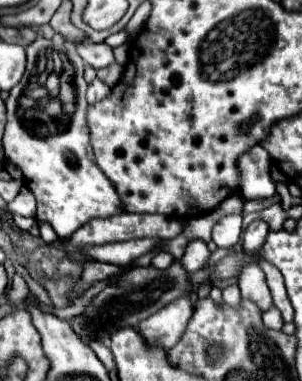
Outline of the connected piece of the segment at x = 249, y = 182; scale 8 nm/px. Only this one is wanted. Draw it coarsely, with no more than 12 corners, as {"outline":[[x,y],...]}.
{"outline":[[255,145],[237,159],[247,201],[271,199],[271,157]]}

